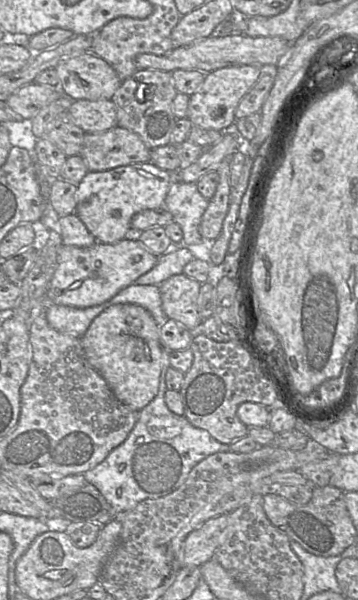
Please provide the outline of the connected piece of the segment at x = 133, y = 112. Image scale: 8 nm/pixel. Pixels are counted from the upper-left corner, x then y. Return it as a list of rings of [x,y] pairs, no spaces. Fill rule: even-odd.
[[[157,69],[137,70],[122,82],[111,98],[116,106],[117,127],[134,132],[150,149],[170,144],[177,120],[172,110],[172,103],[177,93],[172,72]]]

